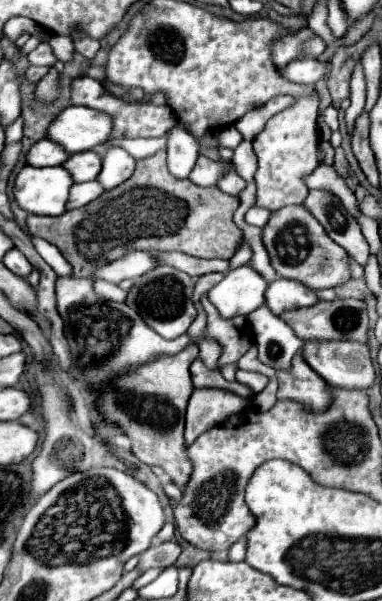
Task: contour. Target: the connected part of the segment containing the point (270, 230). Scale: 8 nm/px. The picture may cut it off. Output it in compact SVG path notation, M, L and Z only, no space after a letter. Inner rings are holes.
M288 205L274 211L262 231L262 241L272 267L282 279L298 281L310 289L328 289L350 277L348 253L326 235L324 227L302 205Z

